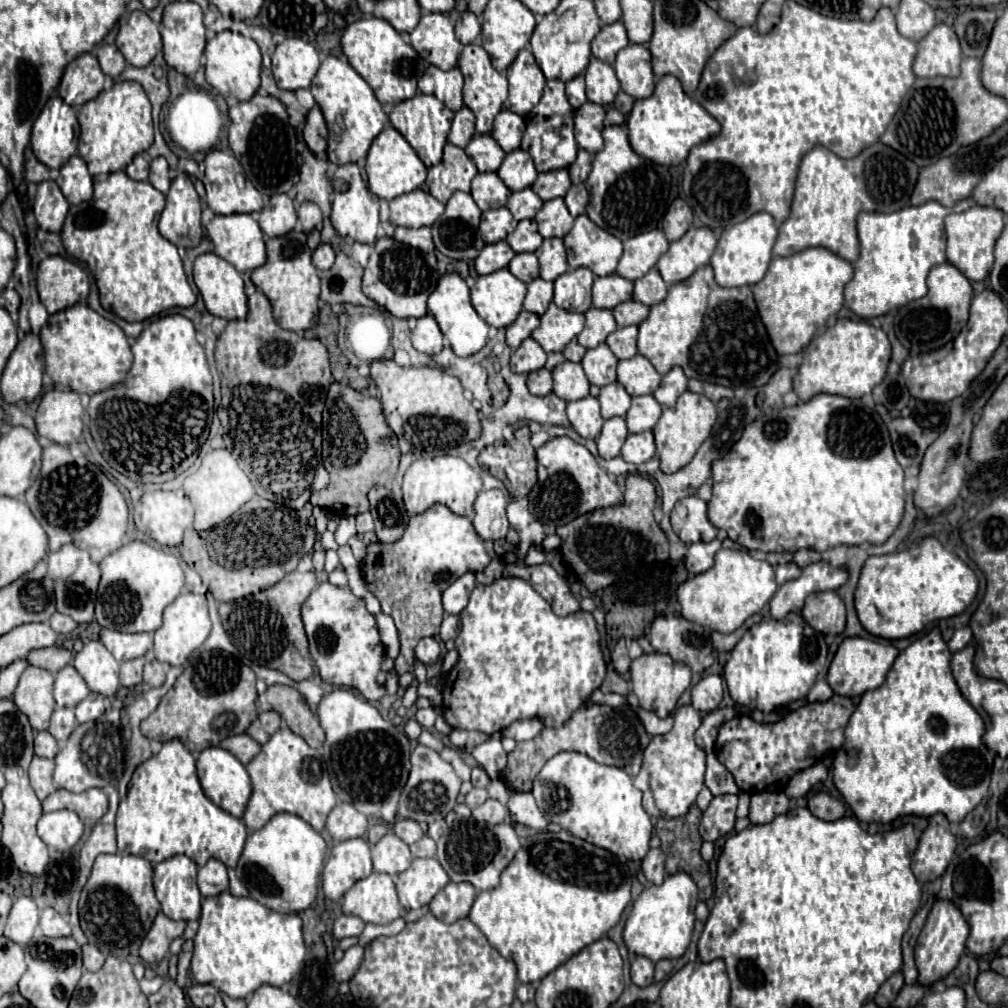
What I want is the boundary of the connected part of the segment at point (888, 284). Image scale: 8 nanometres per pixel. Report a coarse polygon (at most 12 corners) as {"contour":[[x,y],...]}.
{"contour":[[938,201],[860,213],[844,289],[862,319],[928,293],[946,261]]}

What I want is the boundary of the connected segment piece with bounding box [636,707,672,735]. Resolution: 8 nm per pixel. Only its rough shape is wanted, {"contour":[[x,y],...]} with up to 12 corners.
{"contour":[[640,707],[638,717],[650,735],[662,735],[672,729],[672,715],[660,719]]}

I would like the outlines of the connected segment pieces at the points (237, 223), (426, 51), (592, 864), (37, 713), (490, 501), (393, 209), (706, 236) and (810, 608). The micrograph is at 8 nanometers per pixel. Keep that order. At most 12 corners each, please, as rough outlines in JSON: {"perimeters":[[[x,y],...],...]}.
{"perimeters":[[[216,215],[214,253],[240,273],[266,263],[254,215]],[[442,13],[422,15],[410,43],[444,71],[464,49]],[[536,831],[468,917],[520,983],[608,933],[630,869]],[[26,667],[14,703],[36,731],[54,711],[54,675]],[[500,489],[474,503],[474,529],[482,539],[504,539],[510,525]],[[422,189],[390,201],[394,227],[430,227],[444,203]],[[690,227],[660,257],[668,285],[710,263],[716,235]],[[836,591],[812,593],[802,617],[824,635],[846,627]]]}

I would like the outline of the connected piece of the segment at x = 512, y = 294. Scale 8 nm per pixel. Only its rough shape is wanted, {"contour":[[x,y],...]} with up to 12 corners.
{"contour":[[508,269],[478,277],[476,313],[508,327],[522,311],[526,283]]}

